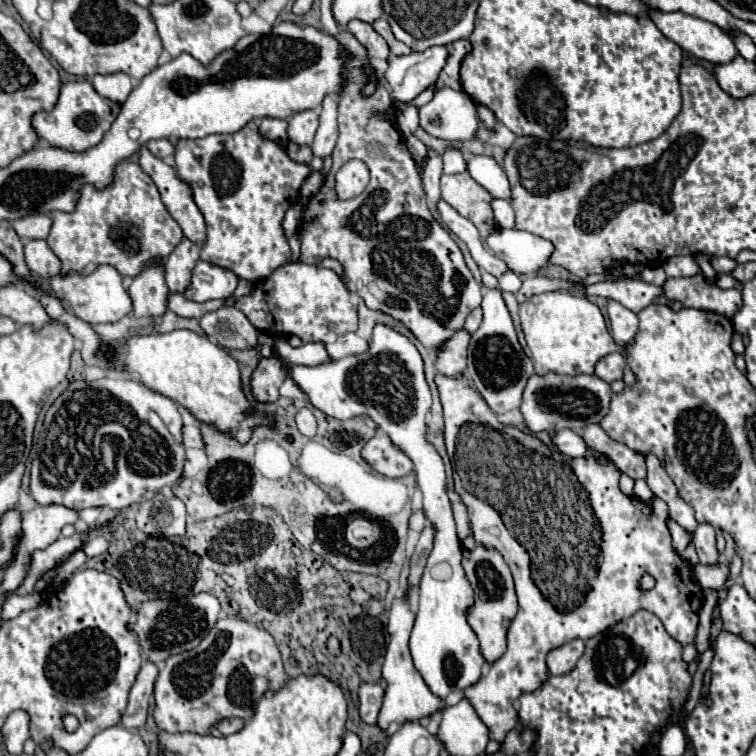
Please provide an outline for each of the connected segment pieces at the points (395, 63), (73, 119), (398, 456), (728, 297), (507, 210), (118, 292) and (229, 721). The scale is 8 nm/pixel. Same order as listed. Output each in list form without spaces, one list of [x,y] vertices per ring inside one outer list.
[[[435,46],[409,56],[389,56],[389,68],[383,74],[391,86],[391,98],[403,104],[415,100],[437,82],[447,60],[447,48]]]
[[[73,80],[61,86],[59,102],[51,112],[39,112],[33,118],[33,126],[37,134],[47,140],[51,146],[83,152],[91,146],[97,146],[105,132],[111,128],[113,120],[117,118],[117,104],[107,100],[105,96],[99,96],[89,80]]]
[[[379,430],[363,446],[361,456],[375,472],[379,472],[387,478],[401,478],[401,476],[407,476],[413,472],[411,458],[405,456],[401,450],[397,450],[391,444],[391,440],[385,434],[381,434]]]
[[[703,276],[669,278],[663,284],[663,288],[669,300],[679,300],[685,308],[711,310],[729,318],[741,308],[741,292],[737,288],[731,290],[715,288]]]
[[[491,198],[491,208],[493,208],[493,216],[497,226],[501,228],[513,228],[513,208],[509,200],[499,200],[499,198]]]
[[[99,266],[89,276],[81,276],[75,272],[71,272],[67,276],[57,276],[57,278],[49,280],[49,286],[57,298],[65,298],[69,302],[75,316],[79,316],[81,320],[85,320],[89,324],[117,322],[117,320],[125,318],[127,314],[131,314],[131,310],[133,310],[131,298],[127,294],[127,290],[123,288],[123,276],[113,266]]]
[[[223,718],[223,720],[219,720],[217,724],[215,724],[215,728],[221,732],[221,734],[233,734],[233,732],[237,732],[237,730],[241,730],[243,728],[243,720],[241,718]]]

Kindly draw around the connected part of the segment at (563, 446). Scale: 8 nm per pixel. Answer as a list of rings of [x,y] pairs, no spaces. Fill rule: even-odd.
[[[573,430],[551,432],[551,440],[557,446],[557,450],[561,454],[565,454],[567,458],[581,458],[587,452],[587,446],[583,444],[583,438]]]

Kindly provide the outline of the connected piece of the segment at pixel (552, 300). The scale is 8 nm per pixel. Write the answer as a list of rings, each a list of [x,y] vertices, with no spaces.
[[[567,290],[535,294],[521,304],[519,316],[525,340],[533,356],[535,374],[539,376],[547,372],[567,376],[593,374],[599,358],[619,350],[619,344],[615,344],[607,330],[601,310],[583,294],[571,294]]]

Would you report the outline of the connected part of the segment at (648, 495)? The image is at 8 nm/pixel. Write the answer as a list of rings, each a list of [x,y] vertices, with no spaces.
[[[635,480],[635,496],[639,498],[639,500],[643,500],[643,502],[651,502],[653,500],[653,492],[649,490],[649,486],[647,486],[647,482],[645,480]]]

